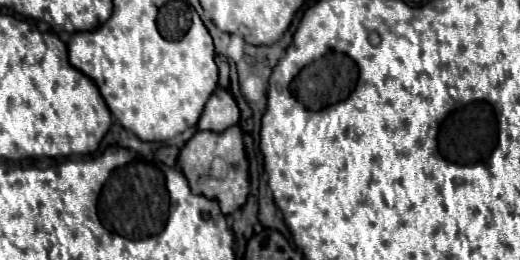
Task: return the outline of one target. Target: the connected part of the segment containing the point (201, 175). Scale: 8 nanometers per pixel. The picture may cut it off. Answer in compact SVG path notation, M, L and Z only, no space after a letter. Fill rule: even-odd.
M233 125L221 133L215 131L197 131L181 149L179 155L179 163L183 173L189 179L191 191L193 193L201 193L209 199L217 199L221 205L221 211L225 215L237 211L239 207L243 207L243 203L247 201L249 195L249 163L245 157L245 147L243 147L243 133L239 125ZM221 161L221 169L225 171L223 177L213 175L213 163Z

